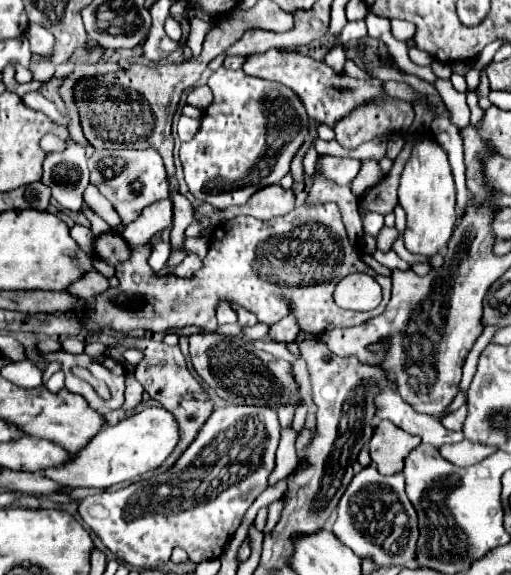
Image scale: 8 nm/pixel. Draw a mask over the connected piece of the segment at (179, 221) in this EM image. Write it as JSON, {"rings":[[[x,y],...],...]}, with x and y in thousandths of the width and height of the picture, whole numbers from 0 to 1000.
{"rings":[[[339,334],[335,337],[335,348],[339,348],[339,400],[335,400],[339,442],[335,442],[331,456],[327,456],[327,463],[331,466],[342,466],[362,449],[362,438],[358,438],[362,400],[382,383],[382,365],[378,365],[374,351],[362,341],[354,341],[350,334]]]}

